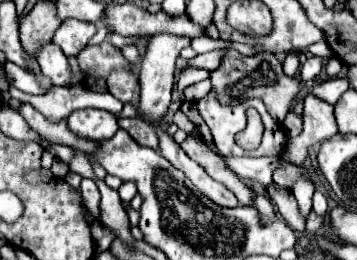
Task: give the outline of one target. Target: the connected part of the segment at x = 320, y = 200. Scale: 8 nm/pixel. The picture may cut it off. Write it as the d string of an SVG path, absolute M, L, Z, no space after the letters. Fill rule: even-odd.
M314 192L314 206L312 206L312 212L316 214L316 216L322 216L322 218L326 218L326 214L328 214L328 202L326 202L326 198L324 198L324 194L322 192Z

